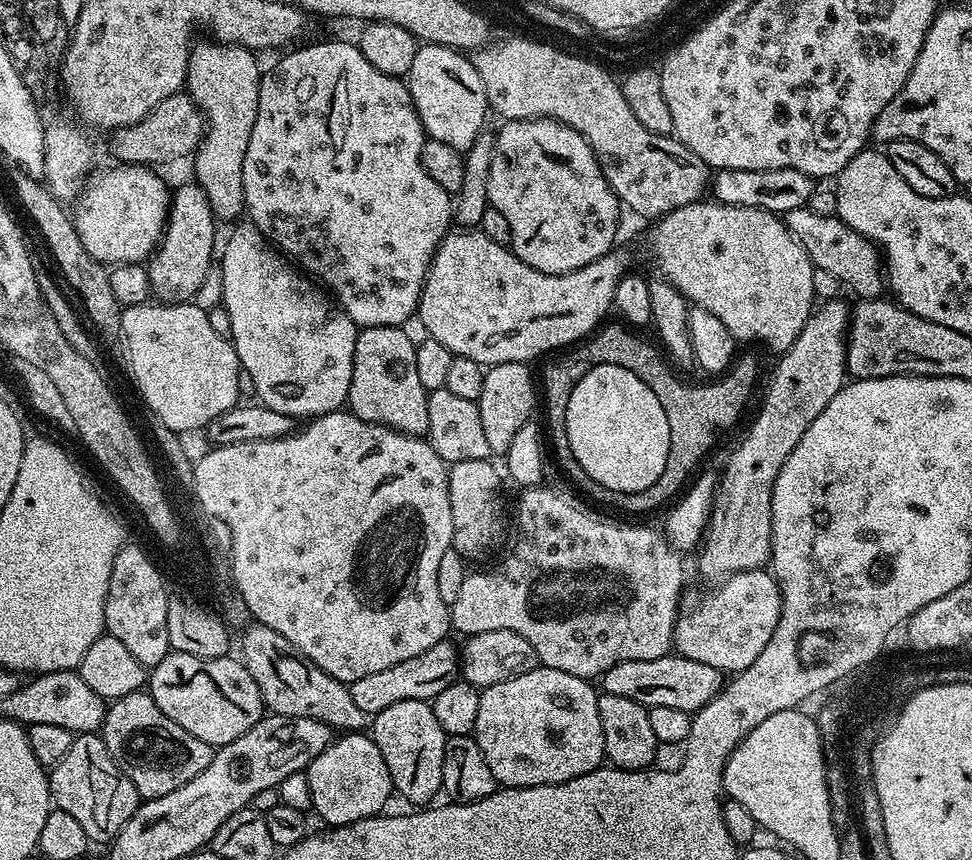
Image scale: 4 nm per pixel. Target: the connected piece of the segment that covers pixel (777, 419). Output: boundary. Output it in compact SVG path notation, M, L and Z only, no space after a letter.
M828 300L825 302L824 305L817 307L815 311L813 311L812 315L808 317L808 320L804 323L802 326L802 330L798 334L798 338L794 341L793 344L787 350L785 350L782 355L779 357L780 360L776 364L776 369L773 370L772 372L772 381L769 382L768 384L768 389L765 390L764 392L764 405L761 406L760 408L760 413L757 414L756 416L756 421L753 422L752 424L752 429L749 430L748 433L745 434L744 436L744 441L741 442L740 445L737 446L736 449L733 450L732 452L732 457L729 458L728 460L728 465L725 466L724 468L724 477L721 475L718 480L718 487L716 489L716 494L715 497L712 501L712 514L711 516L708 517L708 527L705 528L704 530L704 535L702 537L702 543L699 545L698 548L698 553L700 552L700 557L697 558L696 564L698 567L700 567L700 572L702 575L705 576L706 579L708 580L716 580L719 581L721 578L727 578L732 575L734 572L745 572L746 570L750 570L751 568L764 568L765 565L769 563L771 554L772 554L772 491L774 490L774 482L778 478L778 470L782 470L782 466L786 462L786 458L790 458L790 454L794 450L794 446L798 446L798 442L802 438L802 434L806 434L806 430L810 426L810 422L814 422L814 418L818 418L818 414L822 414L822 410L826 410L826 406L830 406L830 398L834 398L834 394L838 394L841 390L841 388L844 387L846 383L846 373L848 370L848 325L850 323L850 304L847 304L846 301L844 300Z

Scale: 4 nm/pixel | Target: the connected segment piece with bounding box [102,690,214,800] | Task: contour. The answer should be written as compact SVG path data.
M144 690L123 696L121 700L113 700L107 705L102 735L106 750L110 750L117 766L126 774L126 778L130 778L130 782L136 787L136 792L144 800L162 798L162 794L170 794L170 790L186 786L190 778L202 774L202 770L206 770L206 766L212 764L213 745L202 742L202 738L194 738L194 734L182 730L178 722L170 722L170 718L166 718L162 710L158 710L151 695Z

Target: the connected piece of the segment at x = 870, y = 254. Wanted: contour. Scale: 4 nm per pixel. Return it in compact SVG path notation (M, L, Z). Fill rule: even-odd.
M805 206L783 213L782 219L790 234L794 234L796 241L806 250L813 265L821 273L824 271L826 275L849 284L857 292L857 297L865 300L877 299L883 293L880 291L885 291L886 272L882 267L879 247L862 234L858 234L858 230L846 226L846 222L842 222L839 216L818 214L810 206Z

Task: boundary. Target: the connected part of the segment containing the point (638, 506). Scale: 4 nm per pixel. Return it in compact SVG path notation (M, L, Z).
M623 323L607 324L597 328L579 345L579 348L581 347L578 352L579 359L586 361L589 366L594 364L622 366L638 374L638 378L642 378L642 382L646 382L646 386L654 390L654 395L662 402L662 410L666 410L666 418L670 422L670 450L666 470L662 470L658 482L654 482L654 486L646 486L646 490L611 492L606 490L606 486L585 478L582 466L578 466L572 452L559 452L554 456L554 460L560 464L561 470L570 479L582 481L580 488L589 496L587 499L593 505L609 504L610 507L621 508L624 512L652 512L655 508L663 509L693 479L697 471L695 468L703 462L704 455L719 442L720 435L730 431L739 422L740 415L743 414L744 407L752 396L752 387L756 384L756 360L752 356L741 355L729 371L713 379L716 380L713 384L687 384L676 377L677 369L669 363L665 353L656 344L654 346L650 341L627 332L632 330Z

